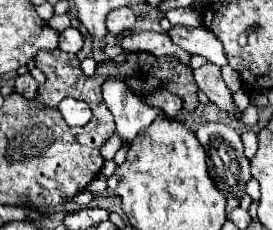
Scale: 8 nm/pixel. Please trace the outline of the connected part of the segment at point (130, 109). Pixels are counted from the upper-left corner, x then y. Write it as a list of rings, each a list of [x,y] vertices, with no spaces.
[[[107,79],[103,85],[103,99],[109,111],[115,117],[115,133],[121,137],[123,145],[131,145],[141,129],[147,129],[159,115],[165,115],[163,109],[143,103],[143,99],[131,93],[121,81]]]

